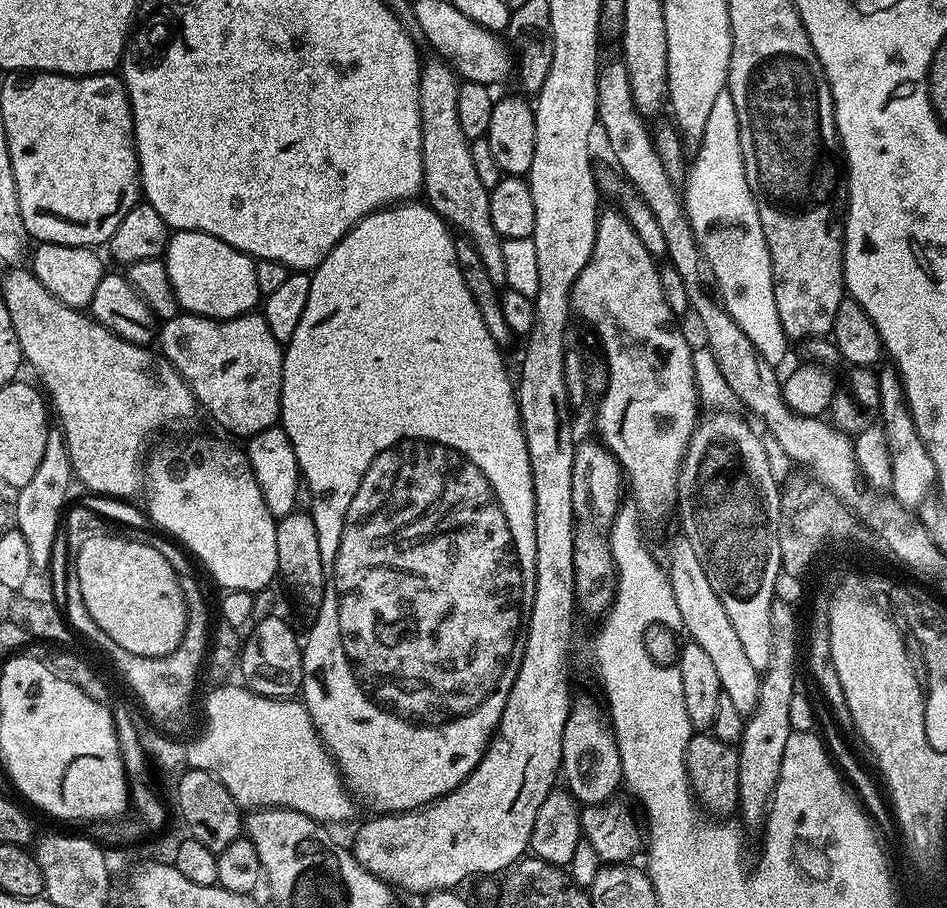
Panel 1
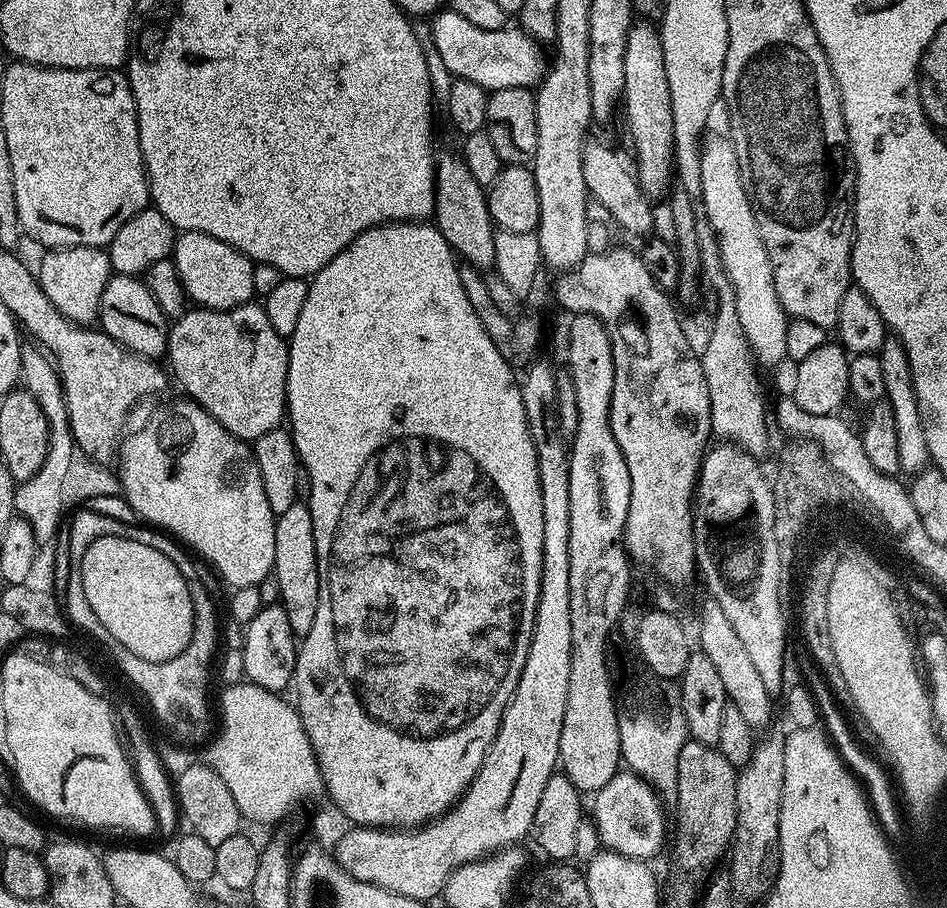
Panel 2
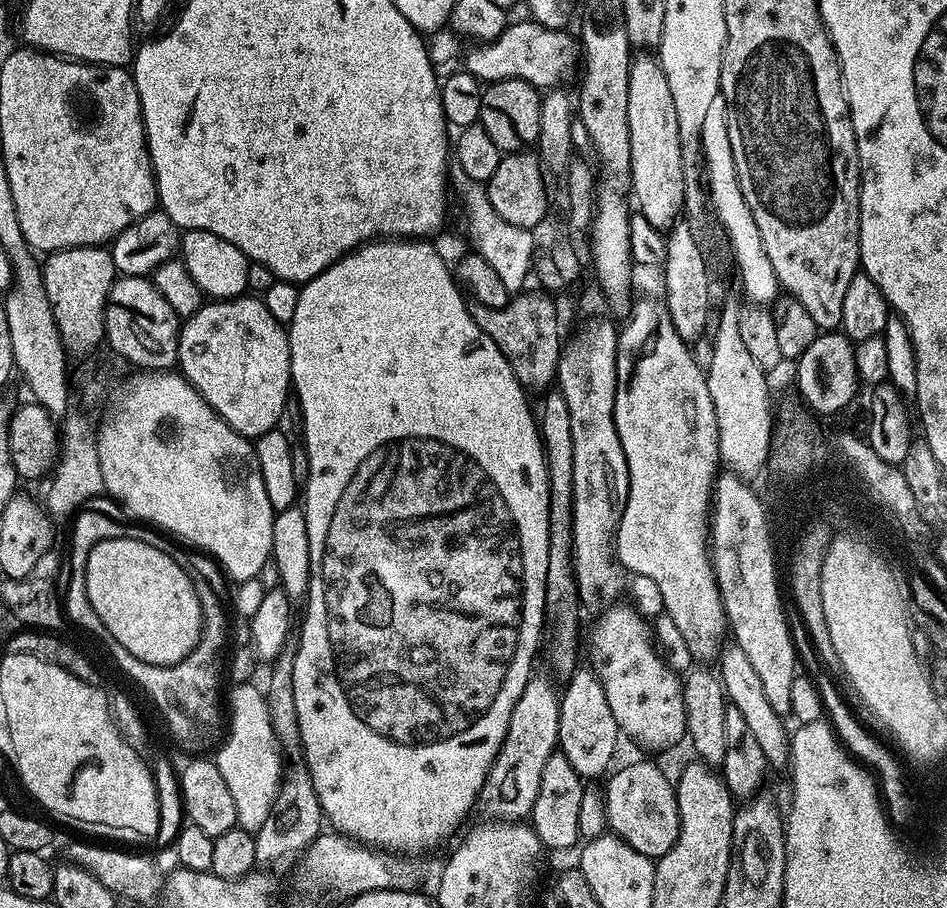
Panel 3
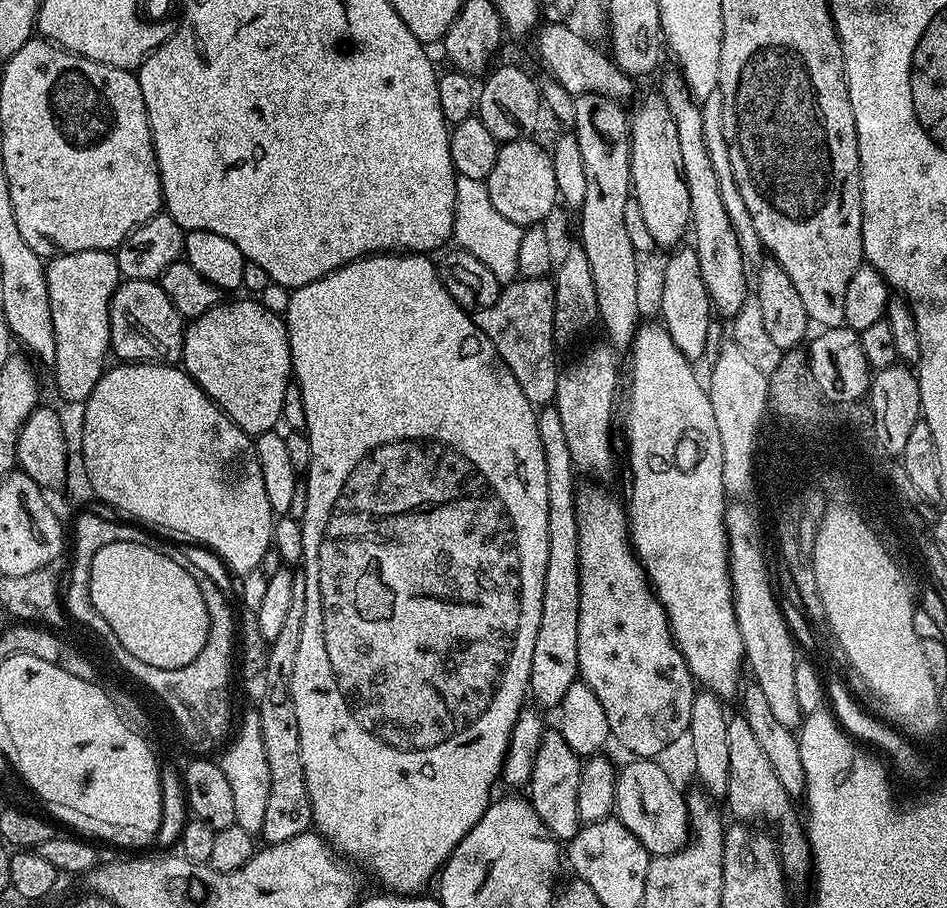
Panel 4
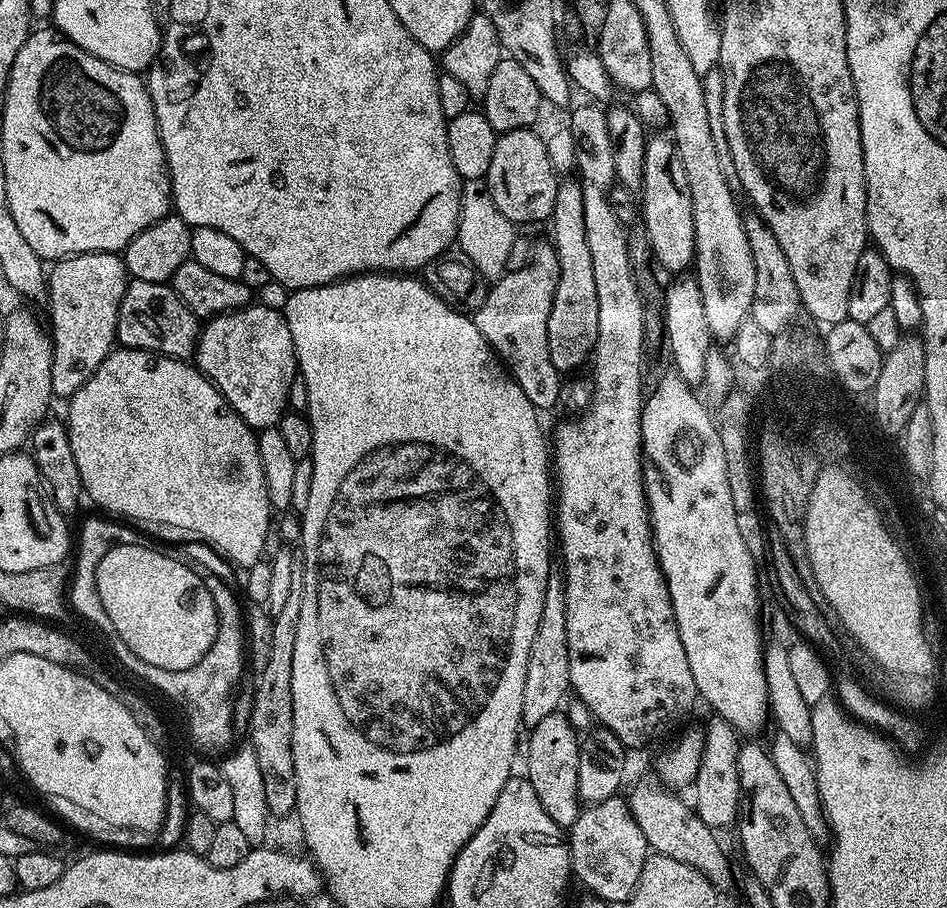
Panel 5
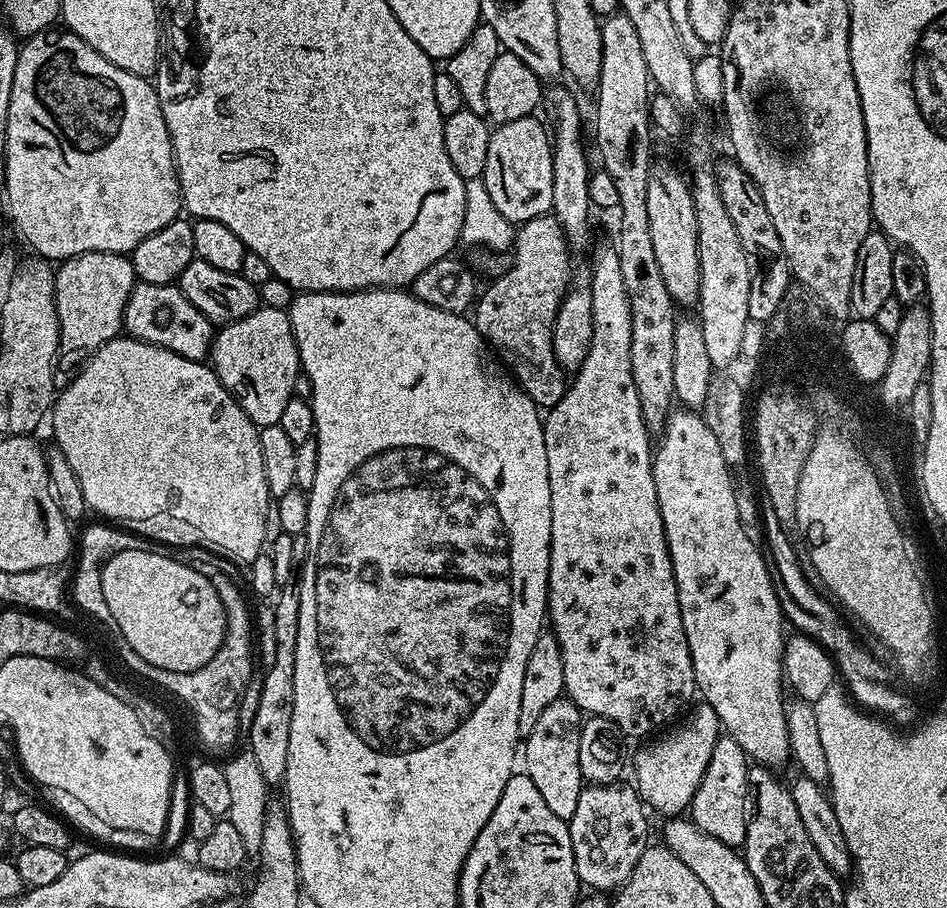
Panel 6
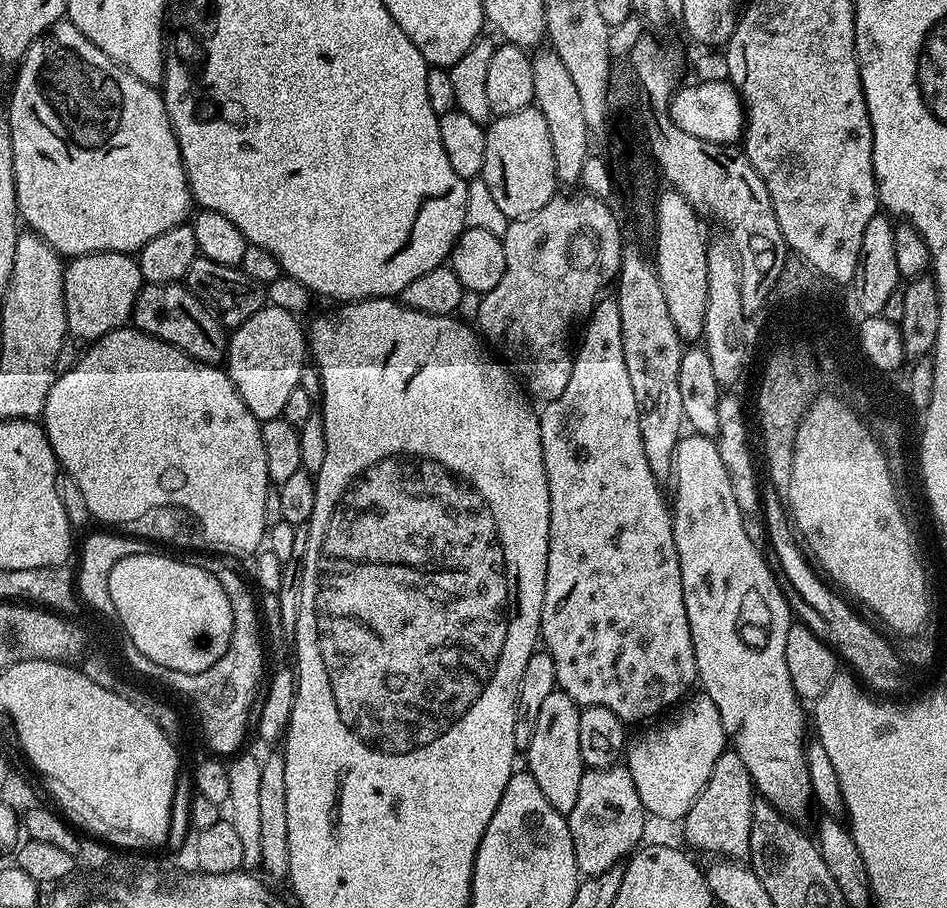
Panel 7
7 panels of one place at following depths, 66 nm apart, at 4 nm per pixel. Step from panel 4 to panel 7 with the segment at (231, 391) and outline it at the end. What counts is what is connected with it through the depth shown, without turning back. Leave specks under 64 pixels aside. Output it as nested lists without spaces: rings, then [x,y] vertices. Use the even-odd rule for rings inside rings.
[[[269,303],[260,308],[258,314],[254,314],[254,318],[242,322],[242,326],[235,328],[229,335],[226,357],[227,374],[234,382],[242,402],[246,402],[250,414],[254,414],[261,422],[281,419],[290,393],[300,387],[300,375],[306,365],[306,328],[305,325],[300,325],[300,319],[297,313],[280,309]]]

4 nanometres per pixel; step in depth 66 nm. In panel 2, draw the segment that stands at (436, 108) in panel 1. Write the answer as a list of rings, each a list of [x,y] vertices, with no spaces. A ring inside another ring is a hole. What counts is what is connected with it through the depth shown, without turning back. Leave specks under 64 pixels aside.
[[[444,152],[435,157],[436,162],[436,210],[434,223],[442,238],[452,250],[473,267],[486,268],[494,260],[494,225],[488,209],[485,185],[479,184],[470,174],[463,155]]]

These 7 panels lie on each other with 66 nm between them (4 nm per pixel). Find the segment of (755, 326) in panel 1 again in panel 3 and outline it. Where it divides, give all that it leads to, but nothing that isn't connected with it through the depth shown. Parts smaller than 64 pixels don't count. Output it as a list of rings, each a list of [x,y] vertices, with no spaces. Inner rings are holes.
[[[722,95],[714,98],[705,120],[702,121],[700,151],[702,176],[706,181],[706,200],[715,223],[717,220],[724,227],[724,236],[732,247],[732,260],[740,275],[740,288],[754,303],[771,305],[778,295],[774,266],[770,266],[770,258],[766,258],[766,246],[762,246],[758,226],[754,226],[754,214],[750,214],[750,206],[746,206],[746,198],[742,198],[742,186],[738,186],[738,170],[734,170],[734,150],[730,150],[726,98]]]

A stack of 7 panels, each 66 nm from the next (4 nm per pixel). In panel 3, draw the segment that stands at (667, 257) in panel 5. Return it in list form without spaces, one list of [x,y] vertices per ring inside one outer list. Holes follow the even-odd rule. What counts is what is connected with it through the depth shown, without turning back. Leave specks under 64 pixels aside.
[[[637,55],[633,59],[628,71],[626,122],[630,122],[630,192],[635,207],[637,204],[638,212],[651,226],[667,230],[681,219],[684,212],[684,167],[674,97],[670,95],[670,82],[666,82],[666,74],[655,55]]]

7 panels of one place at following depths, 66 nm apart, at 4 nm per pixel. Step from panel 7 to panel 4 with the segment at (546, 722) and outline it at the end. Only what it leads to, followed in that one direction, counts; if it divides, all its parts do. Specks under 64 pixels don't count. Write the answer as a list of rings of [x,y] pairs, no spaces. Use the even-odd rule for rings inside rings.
[[[559,730],[545,731],[538,754],[534,756],[532,777],[527,782],[526,792],[529,792],[527,795],[546,830],[550,830],[550,834],[560,842],[574,839],[582,827],[578,818],[578,778],[581,767],[581,757],[570,750],[570,746],[566,746],[566,738],[562,738]]]

